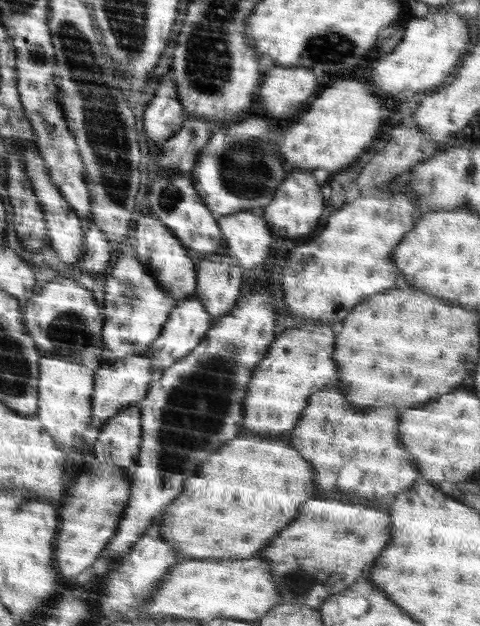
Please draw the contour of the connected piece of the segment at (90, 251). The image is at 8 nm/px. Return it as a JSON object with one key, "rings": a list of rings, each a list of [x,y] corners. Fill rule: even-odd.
{"rings":[[[91,218],[85,225],[87,225],[86,254],[83,255],[82,265],[91,273],[99,273],[107,268],[110,258],[114,255],[114,249],[111,248],[105,234],[92,222]]]}

